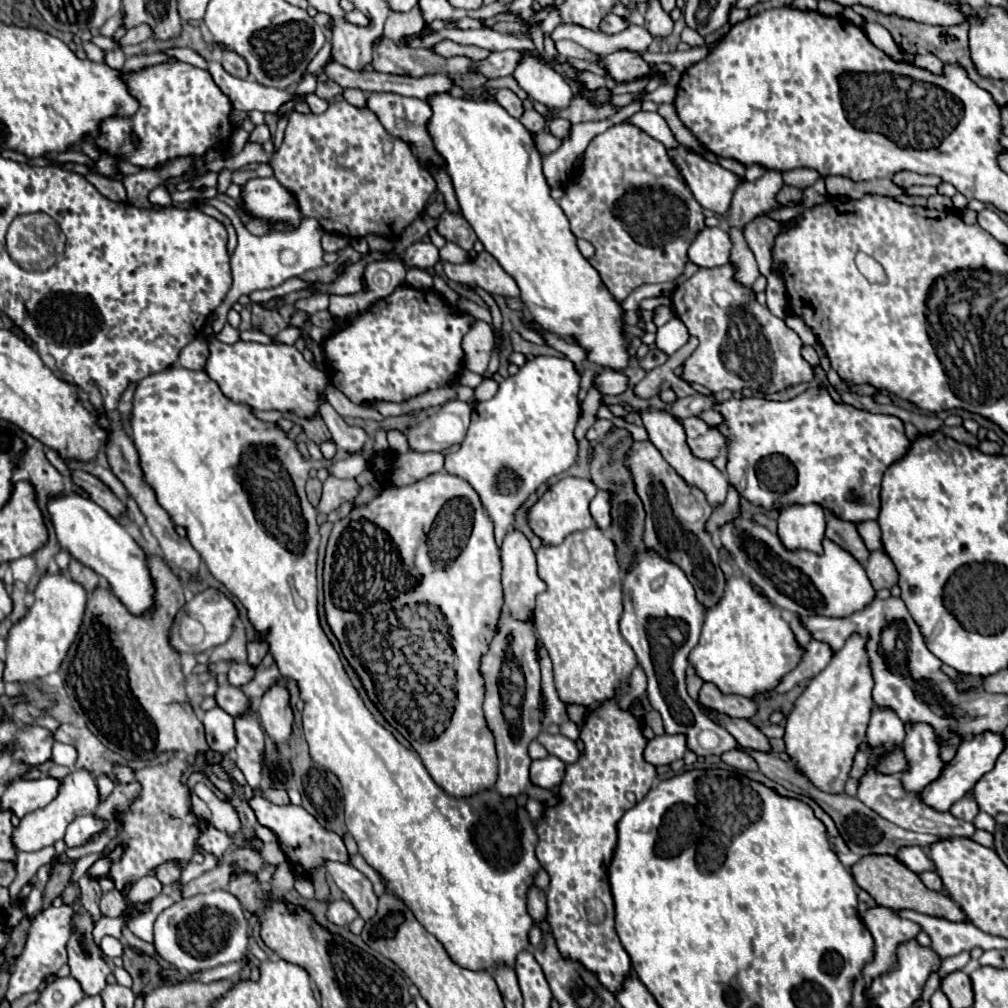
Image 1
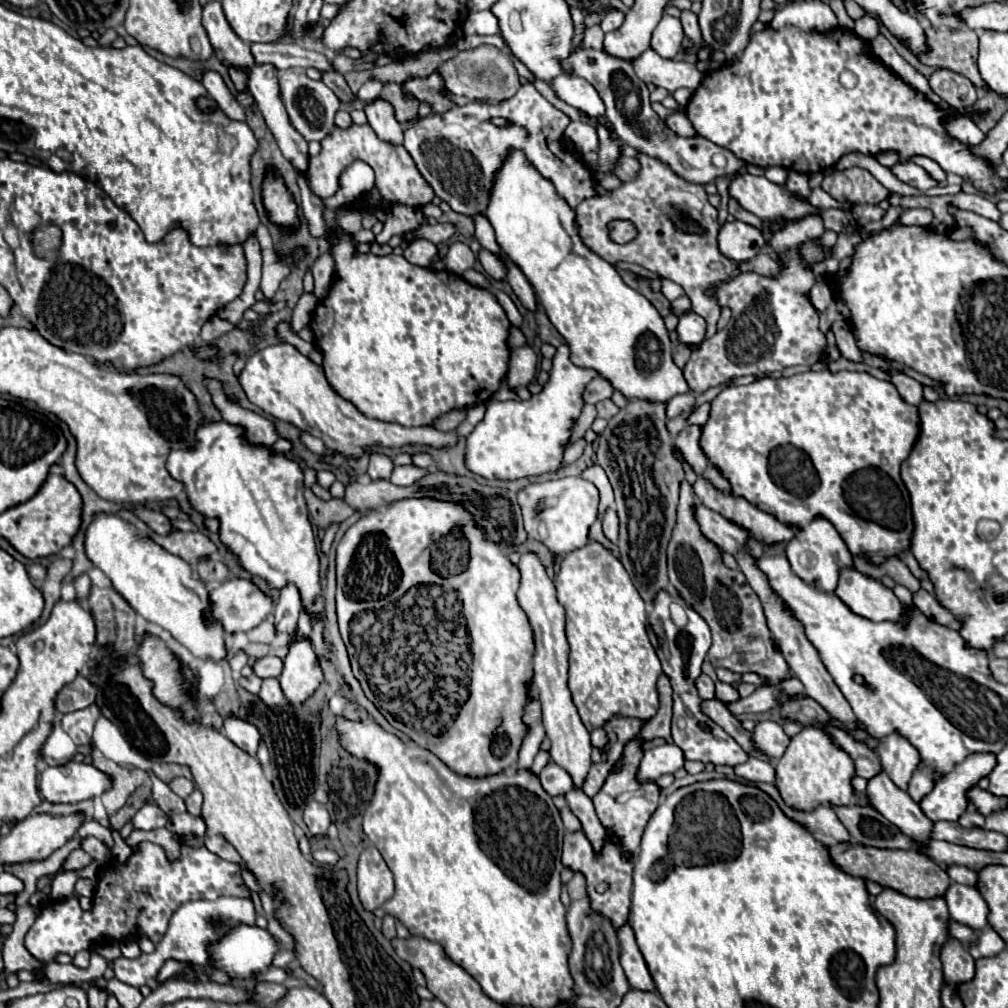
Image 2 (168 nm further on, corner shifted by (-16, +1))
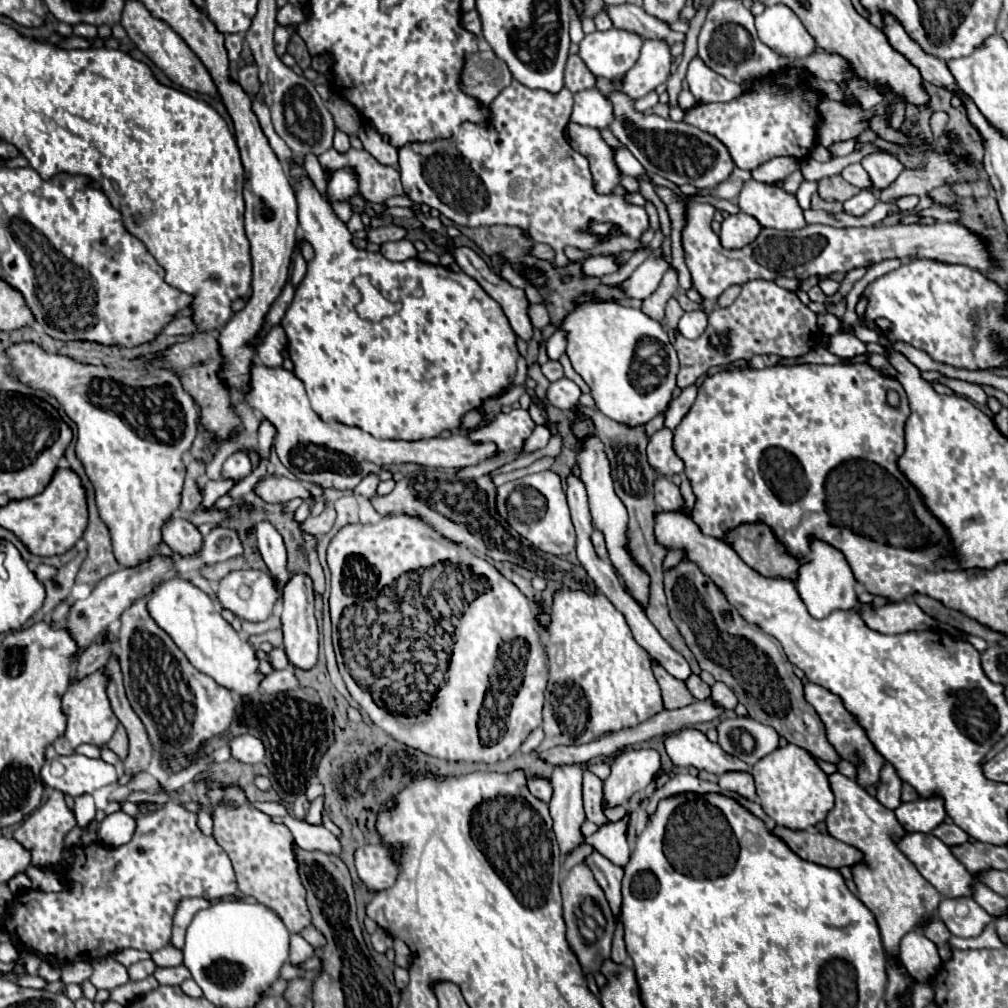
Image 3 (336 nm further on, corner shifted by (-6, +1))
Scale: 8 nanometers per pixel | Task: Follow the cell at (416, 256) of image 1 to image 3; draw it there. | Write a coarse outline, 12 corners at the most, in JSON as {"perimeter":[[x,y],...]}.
{"perimeter":[[408,240],[384,242],[380,254],[388,260],[416,258]]}

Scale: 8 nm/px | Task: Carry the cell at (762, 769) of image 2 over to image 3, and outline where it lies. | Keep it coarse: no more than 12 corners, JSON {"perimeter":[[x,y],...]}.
{"perimeter":[[726,772],[718,778],[724,792],[756,800],[754,778],[748,772]]}

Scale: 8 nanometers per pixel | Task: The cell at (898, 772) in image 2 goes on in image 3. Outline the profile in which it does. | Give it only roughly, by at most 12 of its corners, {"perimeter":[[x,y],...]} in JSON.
{"perimeter":[[884,764],[880,772],[878,802],[896,810],[902,780],[894,766]]}

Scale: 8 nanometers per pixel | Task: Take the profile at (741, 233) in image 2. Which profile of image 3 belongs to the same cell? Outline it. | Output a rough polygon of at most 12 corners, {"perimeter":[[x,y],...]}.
{"perimeter":[[738,212],[724,218],[724,248],[744,248],[762,226],[754,216]]}

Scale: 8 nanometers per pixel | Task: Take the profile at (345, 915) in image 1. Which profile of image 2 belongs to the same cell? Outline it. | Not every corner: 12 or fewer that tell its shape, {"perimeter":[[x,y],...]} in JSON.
{"perimeter":[[374,846],[358,862],[358,896],[374,912],[392,894],[392,872]]}

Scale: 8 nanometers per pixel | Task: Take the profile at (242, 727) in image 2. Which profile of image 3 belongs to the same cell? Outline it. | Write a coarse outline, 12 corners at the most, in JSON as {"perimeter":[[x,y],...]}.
{"perimeter":[[250,734],[230,742],[232,756],[246,764],[264,760],[262,740]]}

